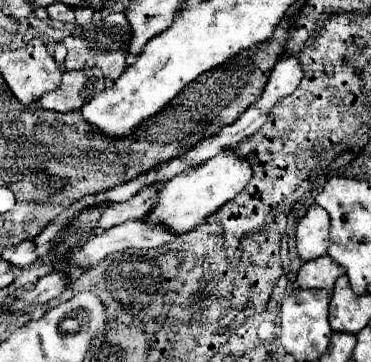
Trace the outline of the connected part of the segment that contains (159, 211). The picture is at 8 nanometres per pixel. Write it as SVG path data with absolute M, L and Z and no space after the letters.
M227 149L225 153L201 163L199 167L183 171L175 175L171 181L167 181L159 191L159 203L149 213L147 219L153 223L159 221L165 223L169 229L173 229L173 233L187 233L193 227L201 225L209 215L213 215L225 203L235 199L235 195L239 195L245 189L251 177L253 169L247 157L239 157L237 151Z

